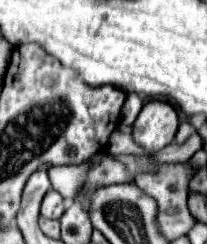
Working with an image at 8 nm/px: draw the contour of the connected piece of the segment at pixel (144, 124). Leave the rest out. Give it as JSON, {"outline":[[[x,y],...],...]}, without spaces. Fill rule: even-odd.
{"outline":[[[149,100],[133,124],[133,140],[147,152],[159,152],[175,140],[179,118],[169,102]]]}

